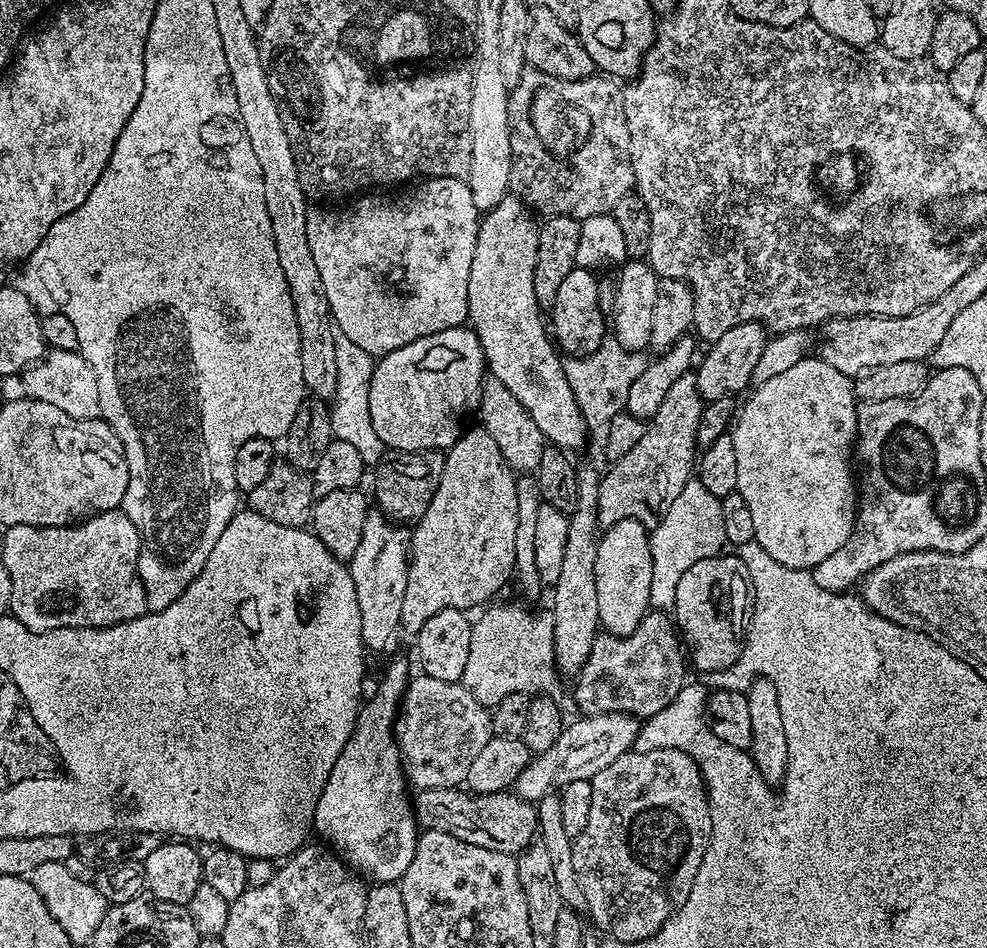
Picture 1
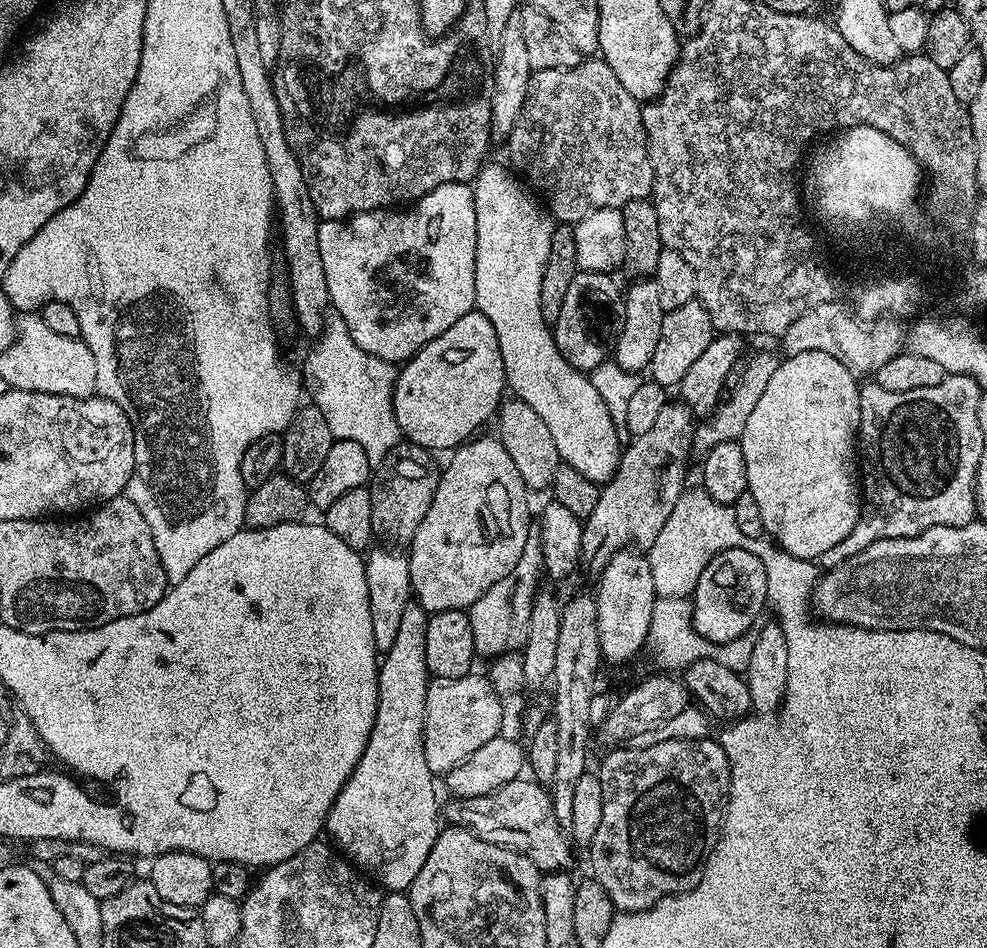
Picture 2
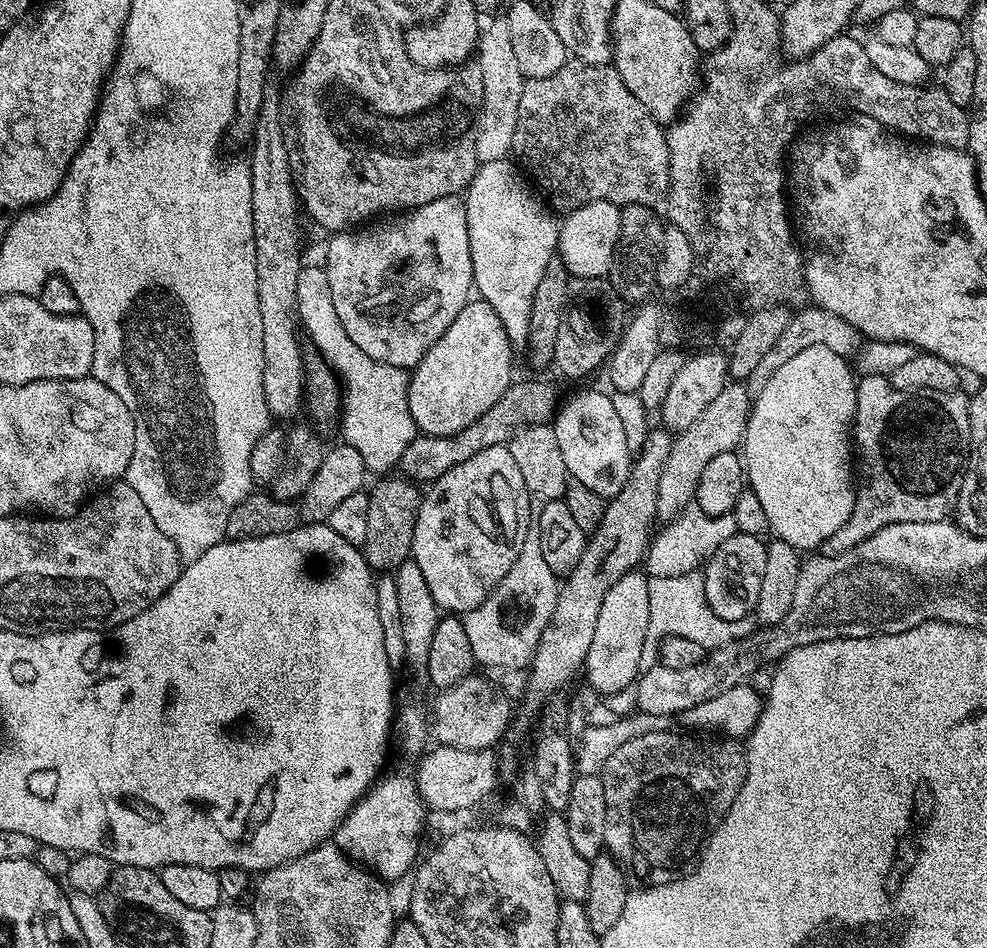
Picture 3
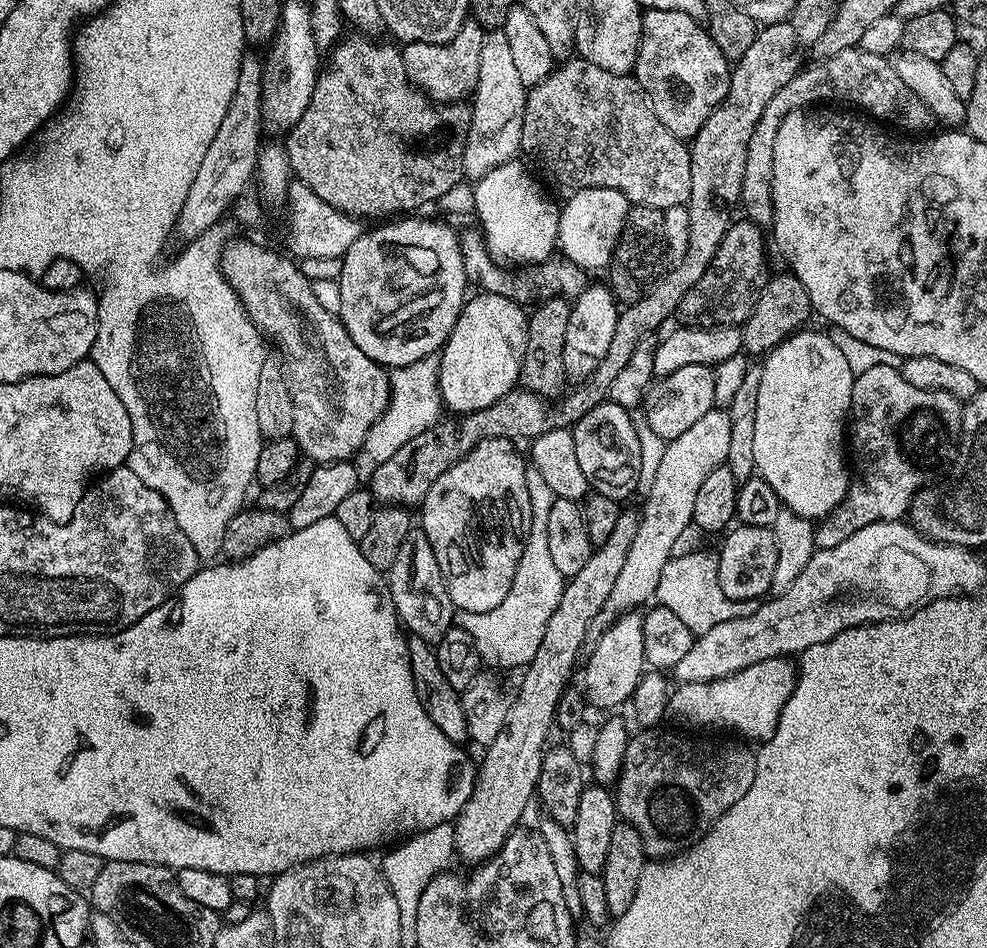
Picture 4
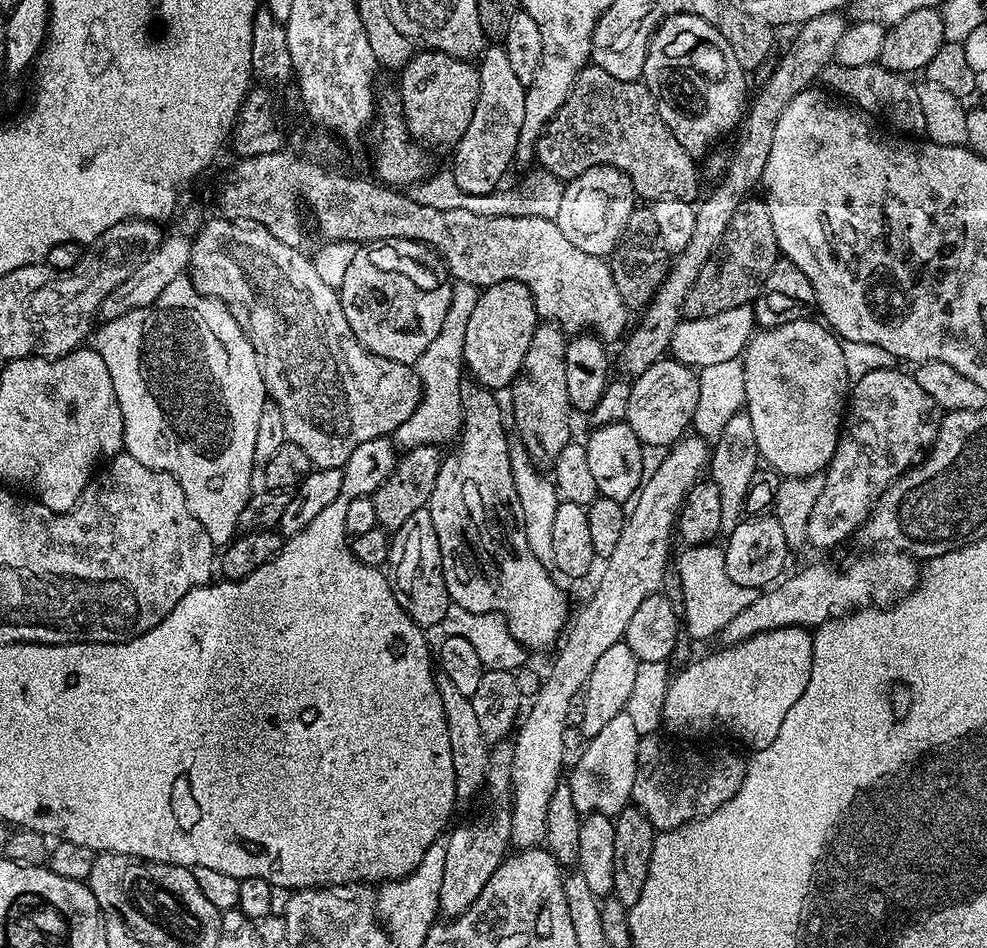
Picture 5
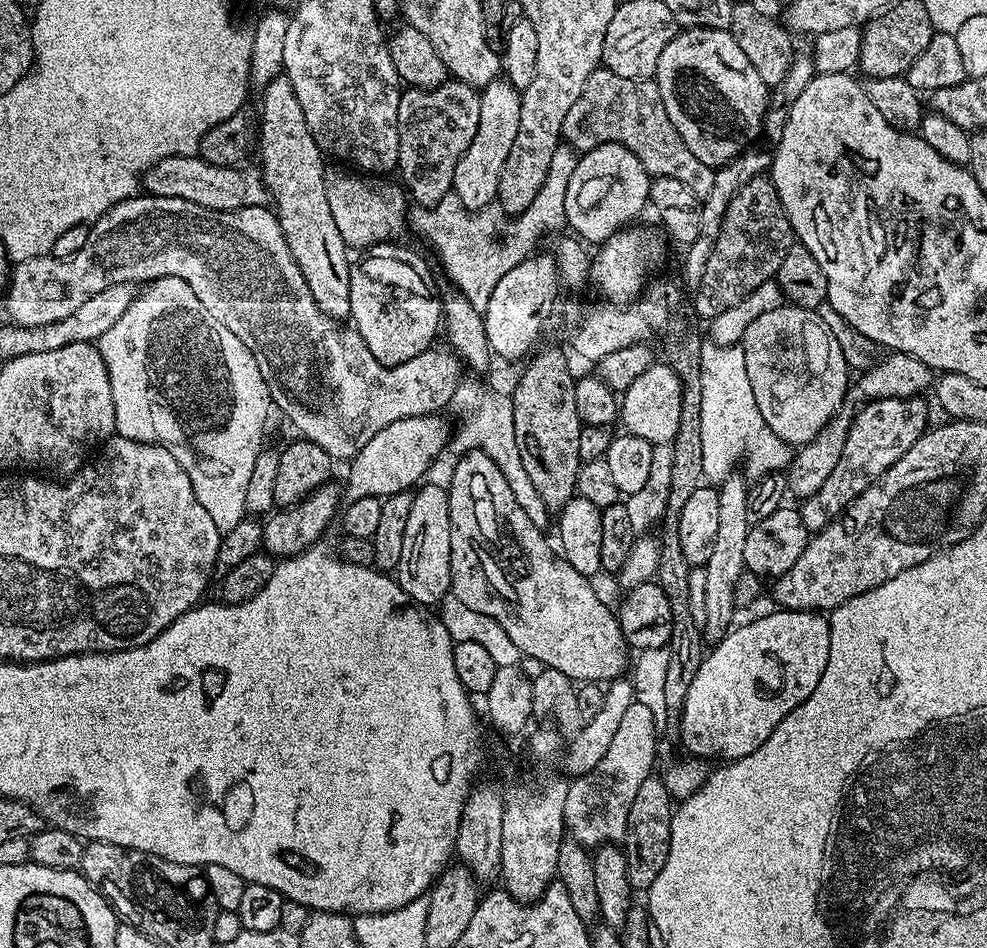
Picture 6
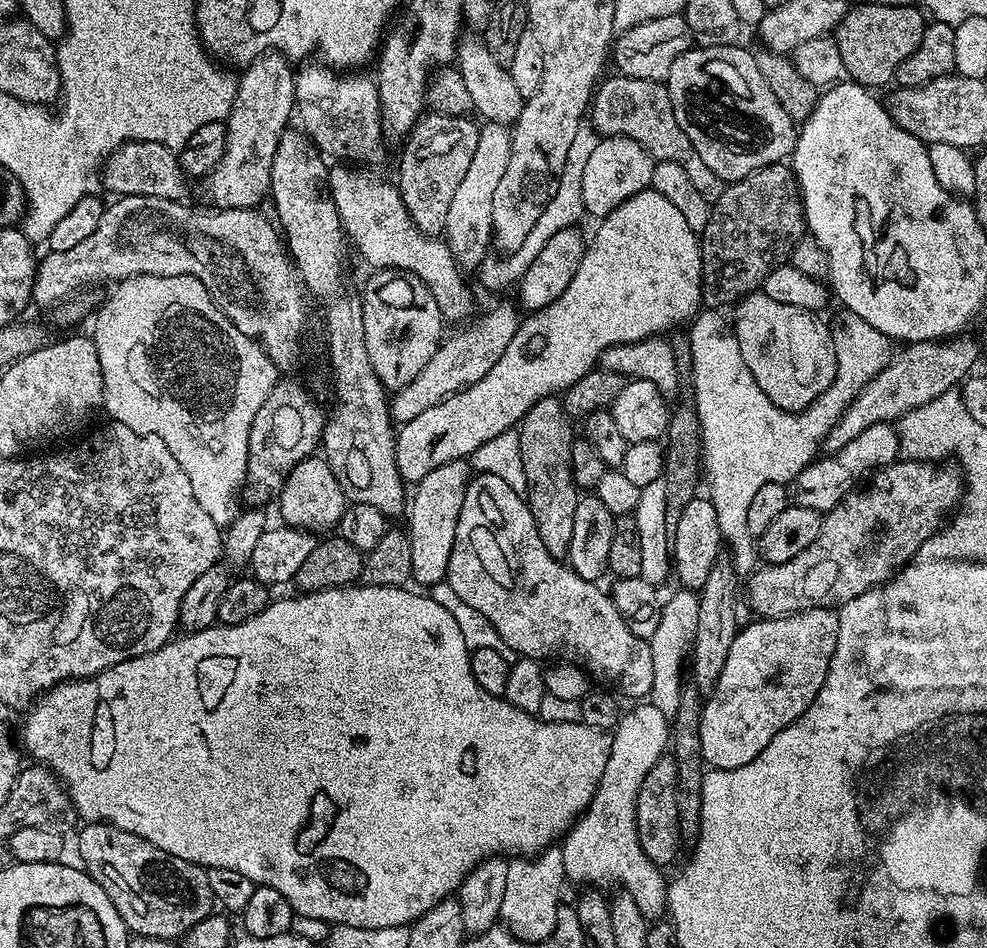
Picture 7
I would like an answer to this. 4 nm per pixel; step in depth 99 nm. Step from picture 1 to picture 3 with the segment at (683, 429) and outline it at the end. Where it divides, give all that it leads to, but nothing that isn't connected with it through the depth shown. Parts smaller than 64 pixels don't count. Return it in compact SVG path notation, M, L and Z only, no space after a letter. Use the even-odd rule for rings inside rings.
M668 430L652 432L644 440L644 445L638 448L632 461L630 478L626 478L626 486L618 490L618 494L608 500L606 514L602 514L602 522L598 522L598 530L594 530L584 541L582 559L569 576L563 577L556 593L554 614L550 614L550 622L546 630L542 630L542 638L538 638L536 653L532 656L532 663L527 669L528 688L539 698L547 698L555 692L567 689L576 671L579 673L584 666L584 659L590 654L590 642L594 642L594 629L598 626L598 614L602 611L602 602L610 586L618 582L627 572L633 571L645 559L645 553L654 536L652 523L657 523L658 517L658 478L662 466L672 449L673 433Z

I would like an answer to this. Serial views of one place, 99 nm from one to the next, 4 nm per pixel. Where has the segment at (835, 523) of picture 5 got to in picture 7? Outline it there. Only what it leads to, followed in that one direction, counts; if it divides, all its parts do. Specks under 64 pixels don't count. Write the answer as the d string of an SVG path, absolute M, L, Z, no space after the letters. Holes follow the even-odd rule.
M888 422L872 424L866 430L862 430L858 438L846 442L842 450L821 455L811 464L807 464L790 485L791 499L821 514L831 512L834 506L838 506L838 502L842 502L844 495L857 487L865 477L885 468L887 464L895 464L900 455L899 431Z

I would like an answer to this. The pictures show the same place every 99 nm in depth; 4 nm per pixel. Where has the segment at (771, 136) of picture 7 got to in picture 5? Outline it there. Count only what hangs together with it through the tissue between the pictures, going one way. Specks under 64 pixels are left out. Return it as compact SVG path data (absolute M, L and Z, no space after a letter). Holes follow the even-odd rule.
M674 12L661 19L652 36L642 83L654 94L662 122L670 126L674 138L692 157L704 158L711 144L718 143L727 132L737 131L745 115L750 93L744 76L746 69L734 58L713 21Z

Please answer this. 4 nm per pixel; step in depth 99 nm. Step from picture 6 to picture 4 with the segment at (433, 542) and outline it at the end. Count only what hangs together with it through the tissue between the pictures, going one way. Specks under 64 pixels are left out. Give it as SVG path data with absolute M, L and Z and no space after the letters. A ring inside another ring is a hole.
M423 530L406 534L406 542L402 542L402 550L398 550L398 559L386 573L386 579L401 625L411 635L435 646L449 628L453 627L454 609L442 572L438 570L438 560L434 558L434 552Z

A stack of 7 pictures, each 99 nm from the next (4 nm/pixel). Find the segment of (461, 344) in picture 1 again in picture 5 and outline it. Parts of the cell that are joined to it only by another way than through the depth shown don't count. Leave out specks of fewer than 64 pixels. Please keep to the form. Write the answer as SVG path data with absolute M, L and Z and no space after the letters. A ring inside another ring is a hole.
M503 280L483 289L480 292L478 302L474 306L474 314L470 314L470 322L466 322L464 362L470 376L472 372L471 379L484 388L493 390L507 389L520 372L522 358L526 358L526 349L530 346L530 338L534 338L537 323L538 317L532 291L522 282Z

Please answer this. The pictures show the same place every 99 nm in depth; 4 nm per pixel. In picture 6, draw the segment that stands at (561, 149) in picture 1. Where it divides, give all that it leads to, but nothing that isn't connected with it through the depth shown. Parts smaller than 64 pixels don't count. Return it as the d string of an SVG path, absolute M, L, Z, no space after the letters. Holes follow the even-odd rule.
M603 66L596 68L594 74L586 78L586 86L582 86L582 95L578 98L578 102L574 102L570 114L566 114L562 140L567 147L580 154L603 144L626 146L626 150L630 150L636 155L638 162L642 162L649 177L678 178L678 182L686 182L686 186L694 190L700 201L703 201L714 187L715 171L710 166L698 162L698 158L694 158L694 153L687 148L686 142L682 142L682 134L674 130L674 122L670 122L670 114L666 114L666 106L662 106L662 94L658 94L655 79L622 78L609 68Z

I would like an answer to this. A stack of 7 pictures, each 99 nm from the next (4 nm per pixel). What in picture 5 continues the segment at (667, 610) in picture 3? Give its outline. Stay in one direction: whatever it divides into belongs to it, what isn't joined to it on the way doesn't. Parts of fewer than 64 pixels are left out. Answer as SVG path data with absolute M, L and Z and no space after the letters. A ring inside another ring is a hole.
M716 544L689 545L681 554L676 571L681 576L685 598L683 616L687 631L695 638L715 637L730 618L746 610L759 596L759 589L740 586L727 575L725 554Z

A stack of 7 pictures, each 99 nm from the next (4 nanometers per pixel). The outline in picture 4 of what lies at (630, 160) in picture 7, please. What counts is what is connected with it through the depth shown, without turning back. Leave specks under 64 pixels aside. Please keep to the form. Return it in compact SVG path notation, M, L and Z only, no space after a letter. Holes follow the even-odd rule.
M583 188L571 193L563 201L558 226L558 248L563 259L574 262L585 270L592 268L607 269L616 249L618 238L622 234L624 219L630 207L626 194L610 188Z

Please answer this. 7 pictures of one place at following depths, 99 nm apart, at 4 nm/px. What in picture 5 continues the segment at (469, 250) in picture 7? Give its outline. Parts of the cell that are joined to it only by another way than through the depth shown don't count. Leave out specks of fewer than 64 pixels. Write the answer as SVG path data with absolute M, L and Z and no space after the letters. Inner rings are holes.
M502 46L485 47L478 67L480 93L474 106L474 118L470 118L466 134L462 134L454 146L450 171L466 194L484 195L497 191L501 187L500 179L507 174L508 167L513 167L518 134L522 134L522 114L526 114L526 86L518 82Z

